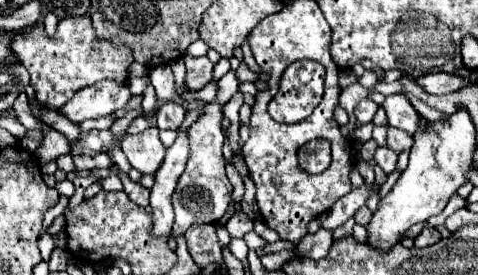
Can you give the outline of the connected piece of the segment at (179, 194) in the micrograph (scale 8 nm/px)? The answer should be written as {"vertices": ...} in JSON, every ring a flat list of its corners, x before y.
{"vertices":[[230,69,220,81,218,81,218,97,216,101,208,103,204,115,192,123,188,127,188,139,190,139,190,159,188,165,178,181,178,189,172,195,172,203,174,203,174,213,176,213,176,221,174,221,174,235,184,233,190,225,196,223,216,223,222,219,222,215,226,213,230,201,232,201,232,185,226,177,226,169,224,169,224,157,222,157,222,145,224,145,224,131,220,125,222,113,220,107,224,103,230,101,230,97,238,91,238,77,236,71]]}

